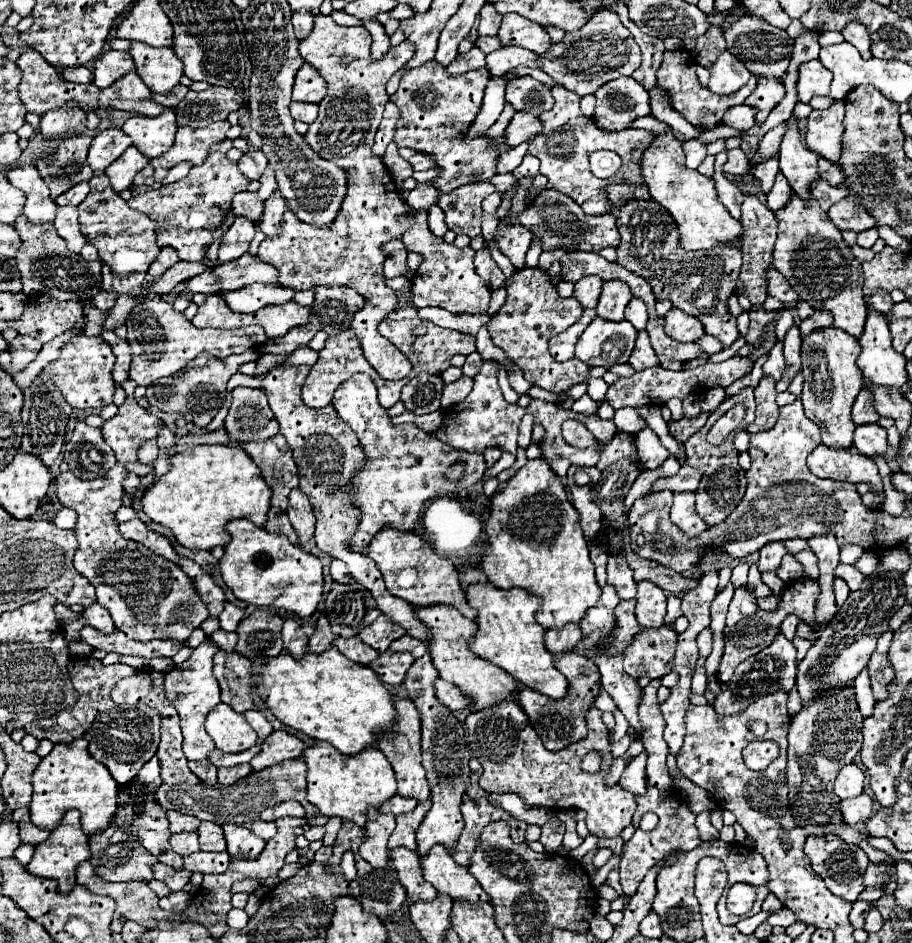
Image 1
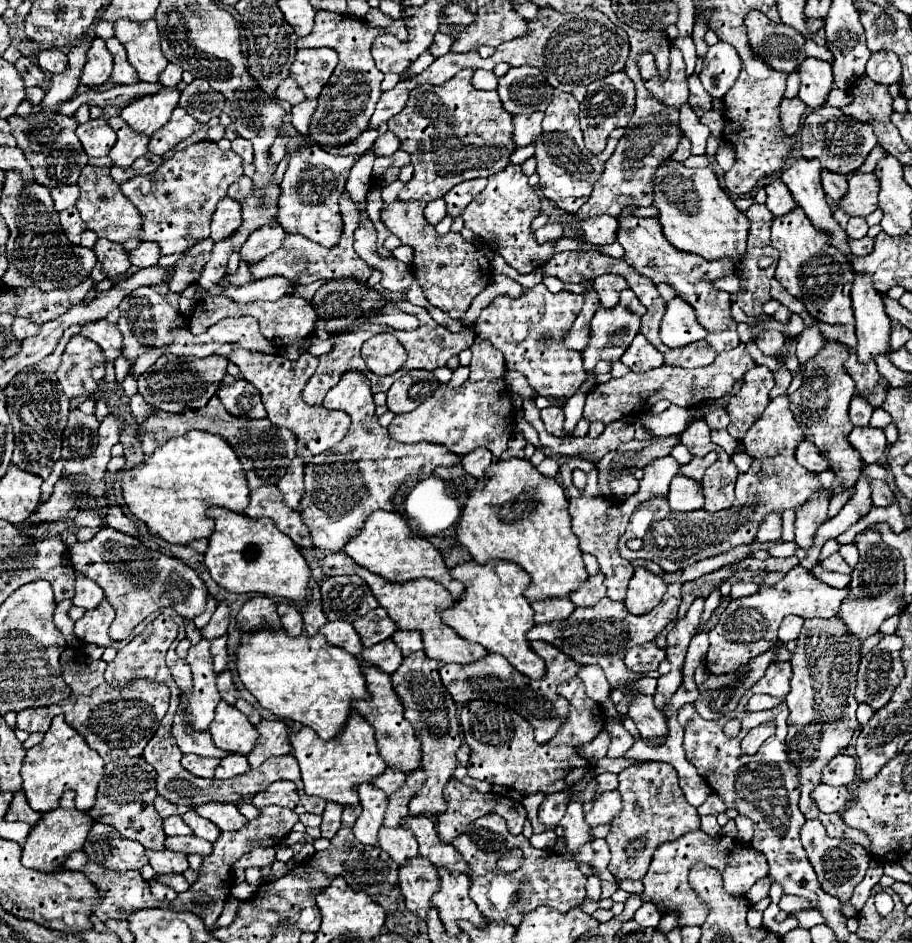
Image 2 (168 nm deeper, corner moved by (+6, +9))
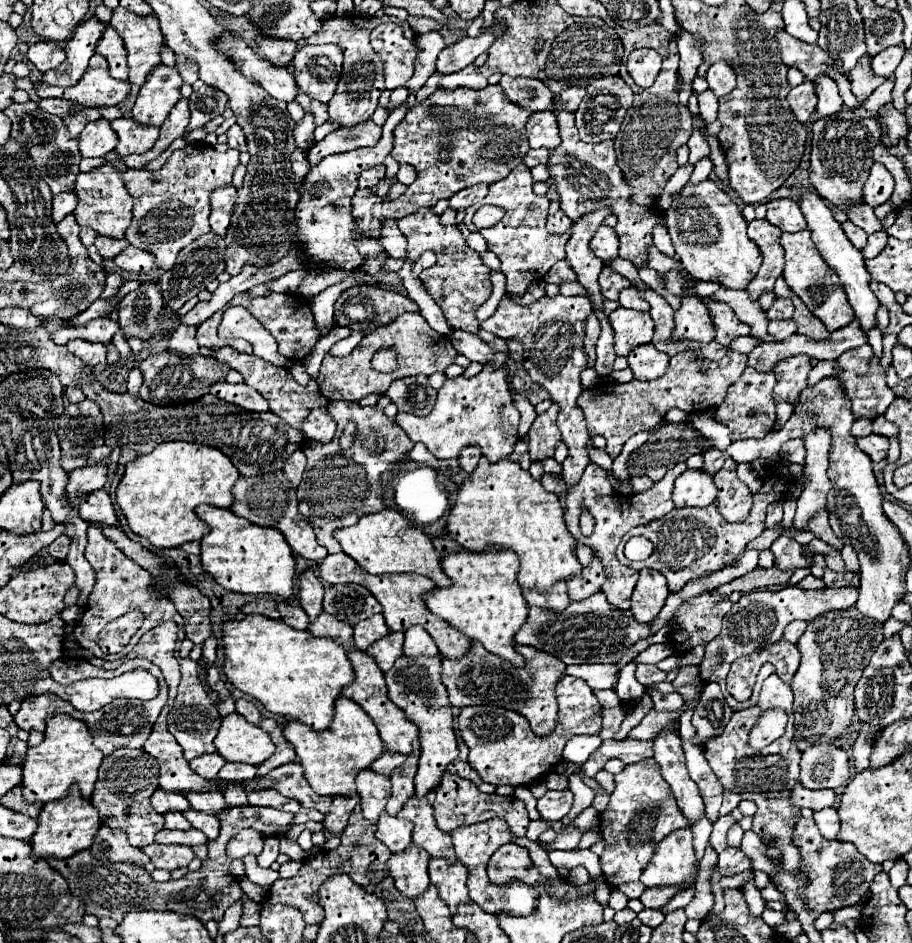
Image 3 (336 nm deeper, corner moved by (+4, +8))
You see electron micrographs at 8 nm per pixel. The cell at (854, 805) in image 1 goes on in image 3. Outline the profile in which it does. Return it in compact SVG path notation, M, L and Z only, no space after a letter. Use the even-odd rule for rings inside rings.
M796 784L792 790L792 804L800 808L812 808L814 812L836 806L836 792L834 790L808 790L802 784Z

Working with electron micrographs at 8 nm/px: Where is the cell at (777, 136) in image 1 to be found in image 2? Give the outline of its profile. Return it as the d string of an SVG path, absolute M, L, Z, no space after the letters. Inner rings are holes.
M798 97L782 101L782 105L780 105L780 119L782 119L782 129L784 129L786 135L794 135L798 131L806 109L808 107Z

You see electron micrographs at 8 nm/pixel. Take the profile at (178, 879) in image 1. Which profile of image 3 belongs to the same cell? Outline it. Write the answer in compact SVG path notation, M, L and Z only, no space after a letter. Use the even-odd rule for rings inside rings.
M150 844L144 848L144 852L150 856L152 864L160 870L176 870L176 868L184 868L192 862L194 852L188 846L164 846L164 844Z

